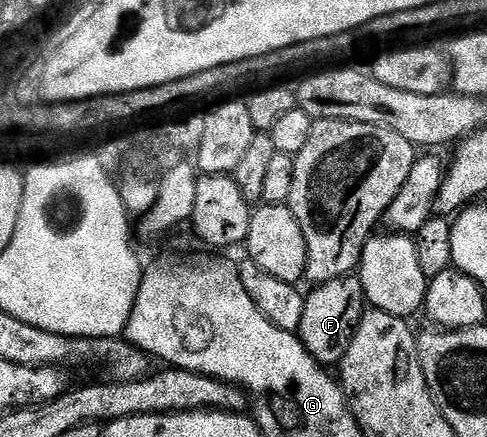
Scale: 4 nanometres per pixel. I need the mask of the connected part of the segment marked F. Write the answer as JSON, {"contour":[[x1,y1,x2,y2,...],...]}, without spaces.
{"contour":[[345,277,329,283,322,283,307,292,302,311,302,325,299,337,302,345,323,367,335,368,346,357,346,349,350,349,350,341,354,341,354,333,362,321,366,310,364,290,359,278]]}

